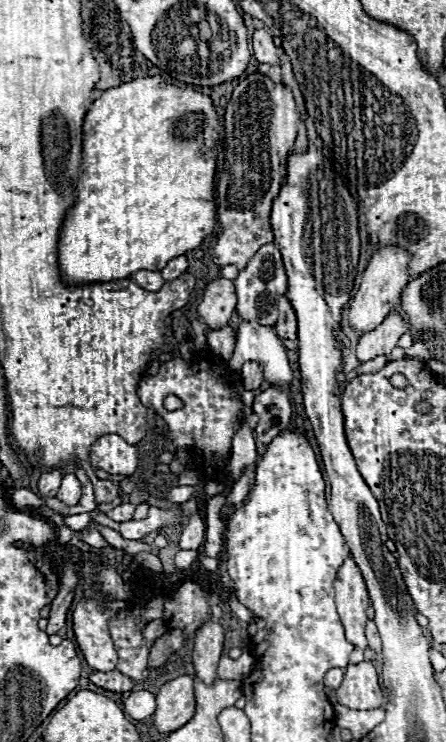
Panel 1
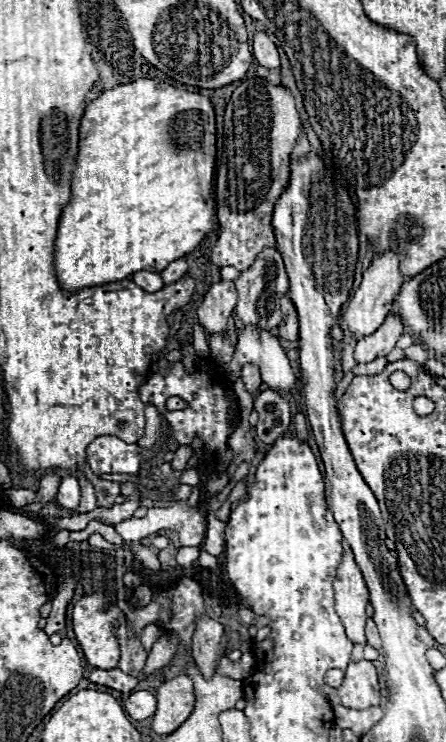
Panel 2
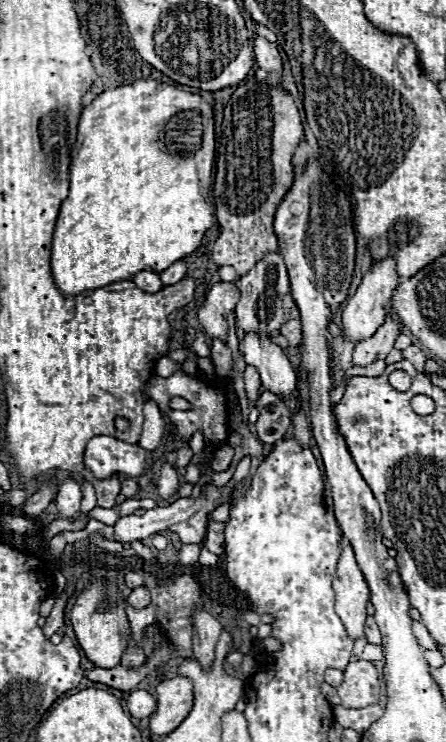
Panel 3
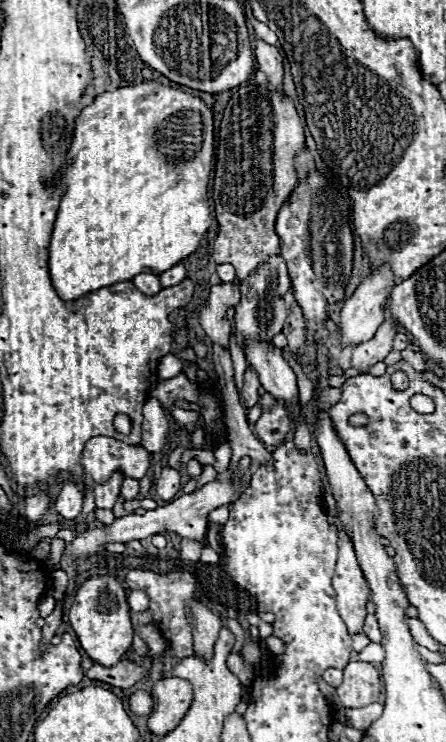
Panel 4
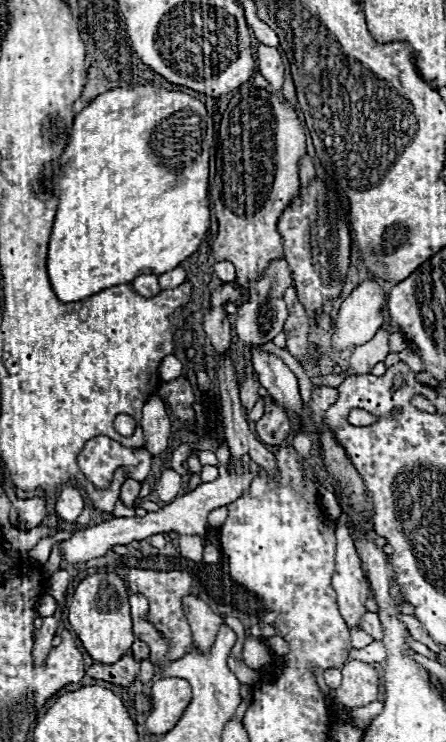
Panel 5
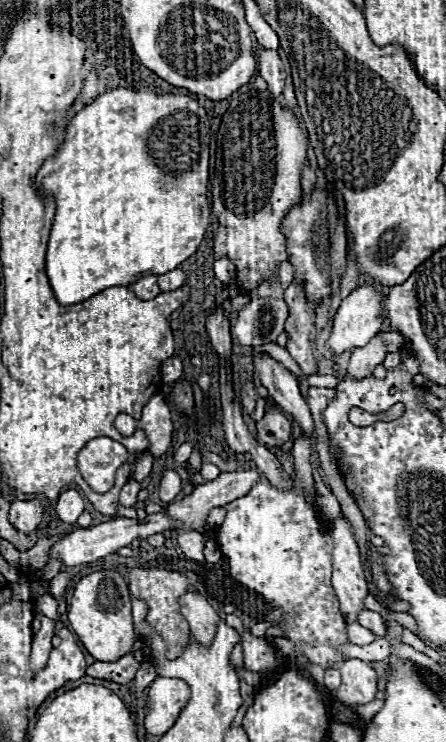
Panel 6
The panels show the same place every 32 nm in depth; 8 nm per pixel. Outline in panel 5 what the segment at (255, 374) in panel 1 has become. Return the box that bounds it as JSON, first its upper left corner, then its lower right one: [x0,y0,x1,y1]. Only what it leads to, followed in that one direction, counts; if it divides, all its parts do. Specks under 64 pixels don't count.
[240,376,260,412]

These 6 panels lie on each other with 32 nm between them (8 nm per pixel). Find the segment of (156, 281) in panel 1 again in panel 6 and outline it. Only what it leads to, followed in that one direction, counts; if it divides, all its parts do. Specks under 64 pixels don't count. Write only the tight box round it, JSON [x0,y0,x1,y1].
[132,276,160,300]

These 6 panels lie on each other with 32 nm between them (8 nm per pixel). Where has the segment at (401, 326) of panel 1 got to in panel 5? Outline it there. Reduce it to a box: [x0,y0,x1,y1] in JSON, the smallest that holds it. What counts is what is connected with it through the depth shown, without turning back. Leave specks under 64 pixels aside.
[350,326,390,376]

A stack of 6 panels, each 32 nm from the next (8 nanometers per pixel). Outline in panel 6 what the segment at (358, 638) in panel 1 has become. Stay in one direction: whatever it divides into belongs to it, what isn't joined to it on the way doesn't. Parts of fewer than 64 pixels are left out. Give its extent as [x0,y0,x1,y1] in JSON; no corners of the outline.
[329,514,368,622]

